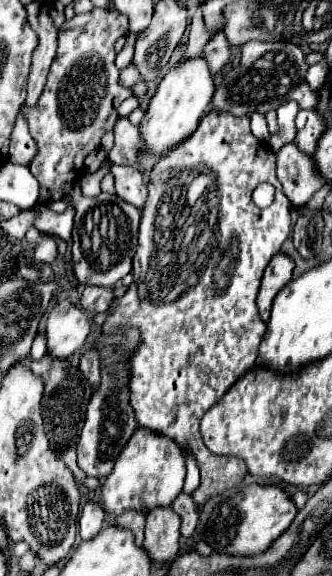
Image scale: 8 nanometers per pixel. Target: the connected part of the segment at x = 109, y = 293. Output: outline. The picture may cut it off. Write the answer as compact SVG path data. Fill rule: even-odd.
M86 286L82 292L82 306L90 314L104 312L114 300L112 288L98 288L98 286Z

